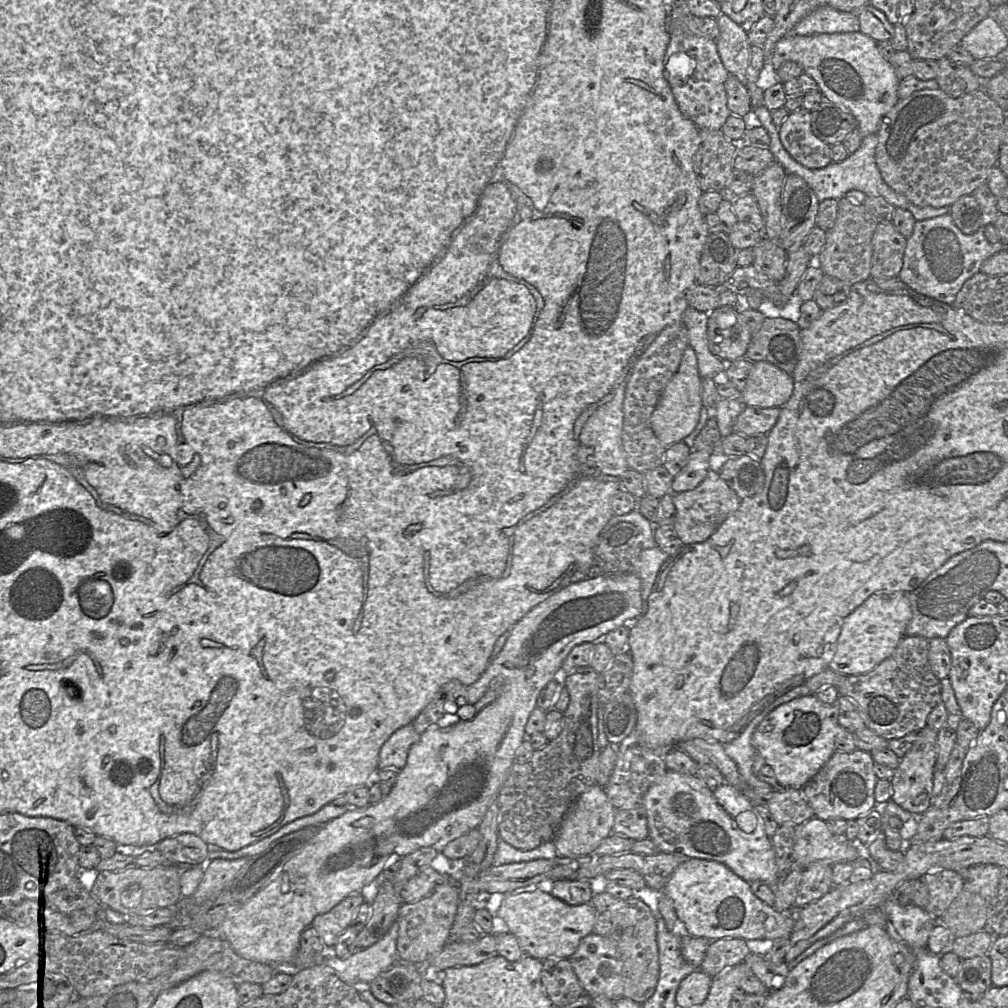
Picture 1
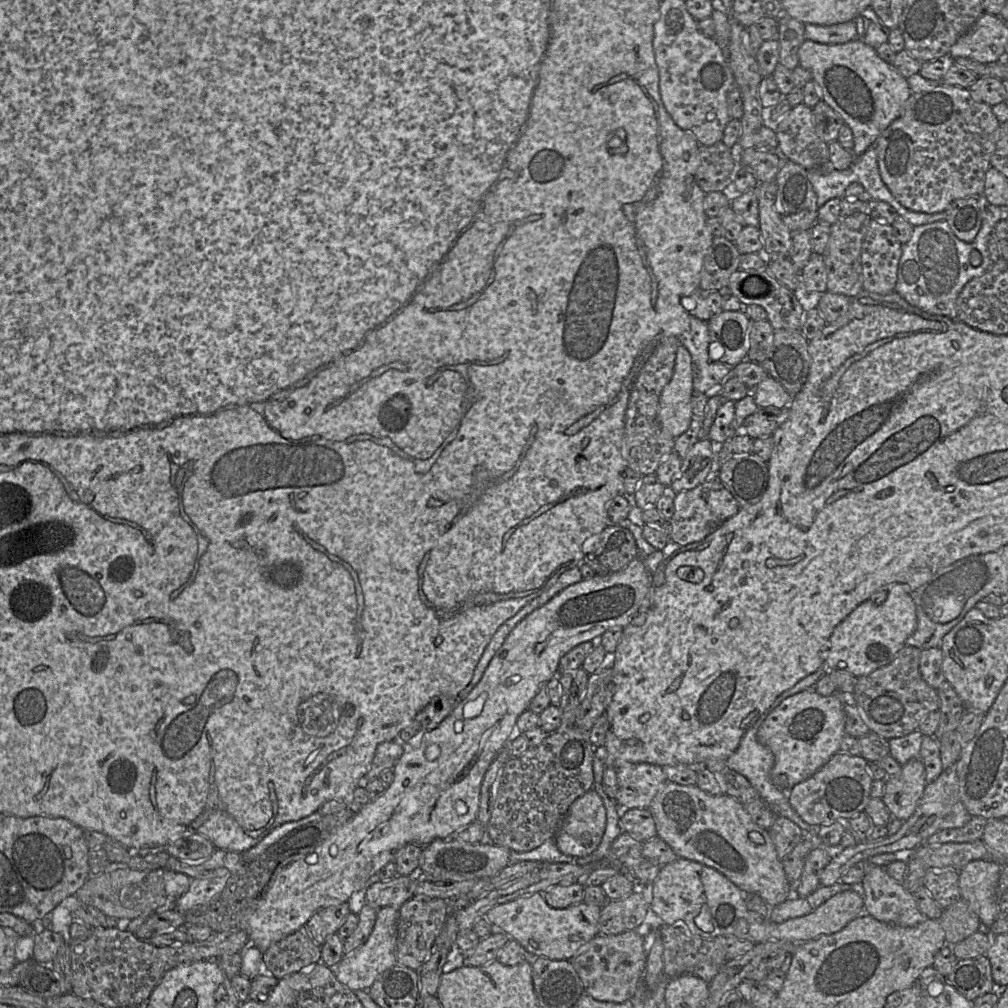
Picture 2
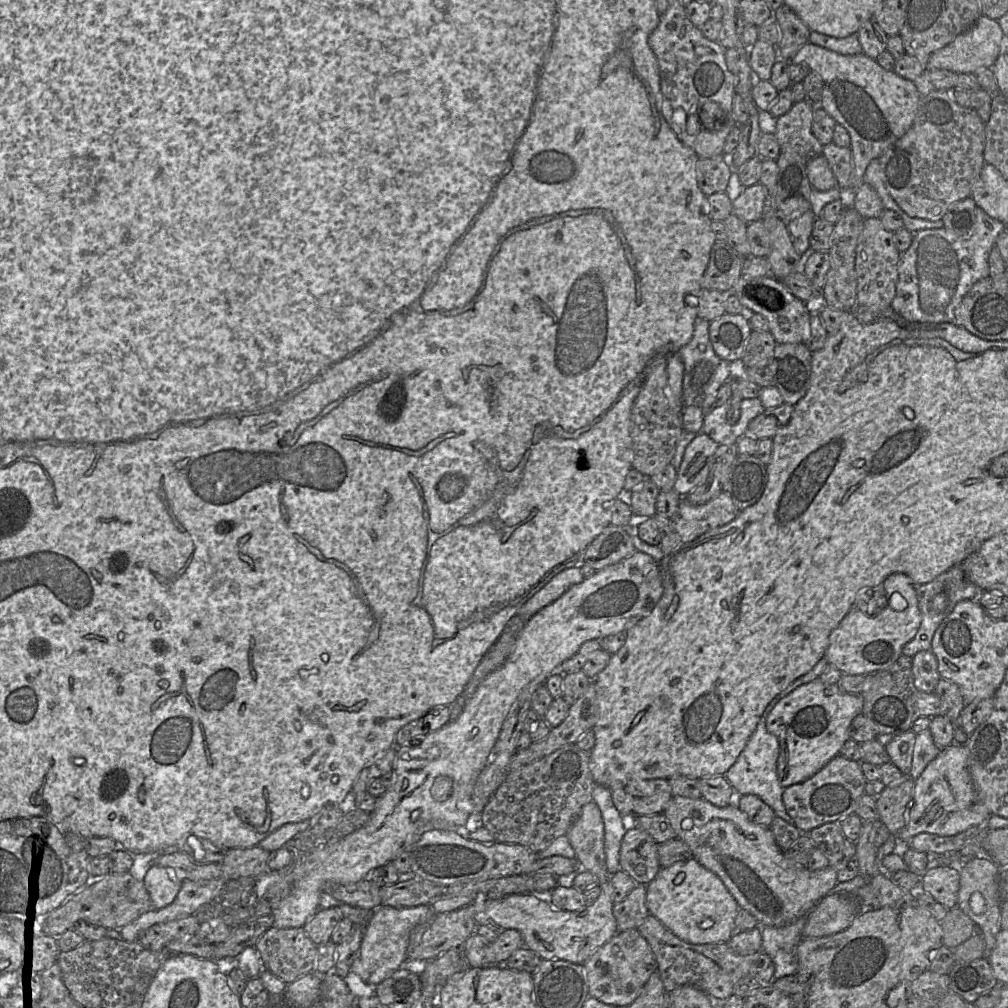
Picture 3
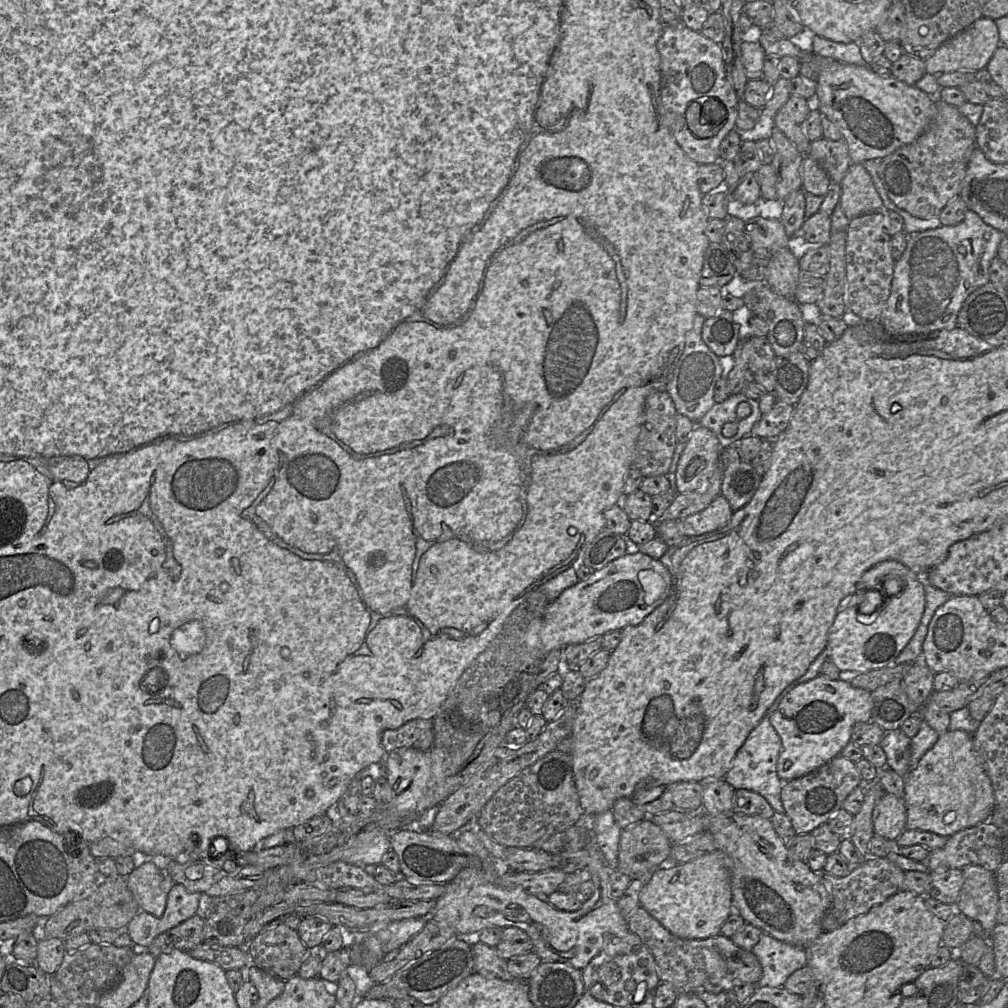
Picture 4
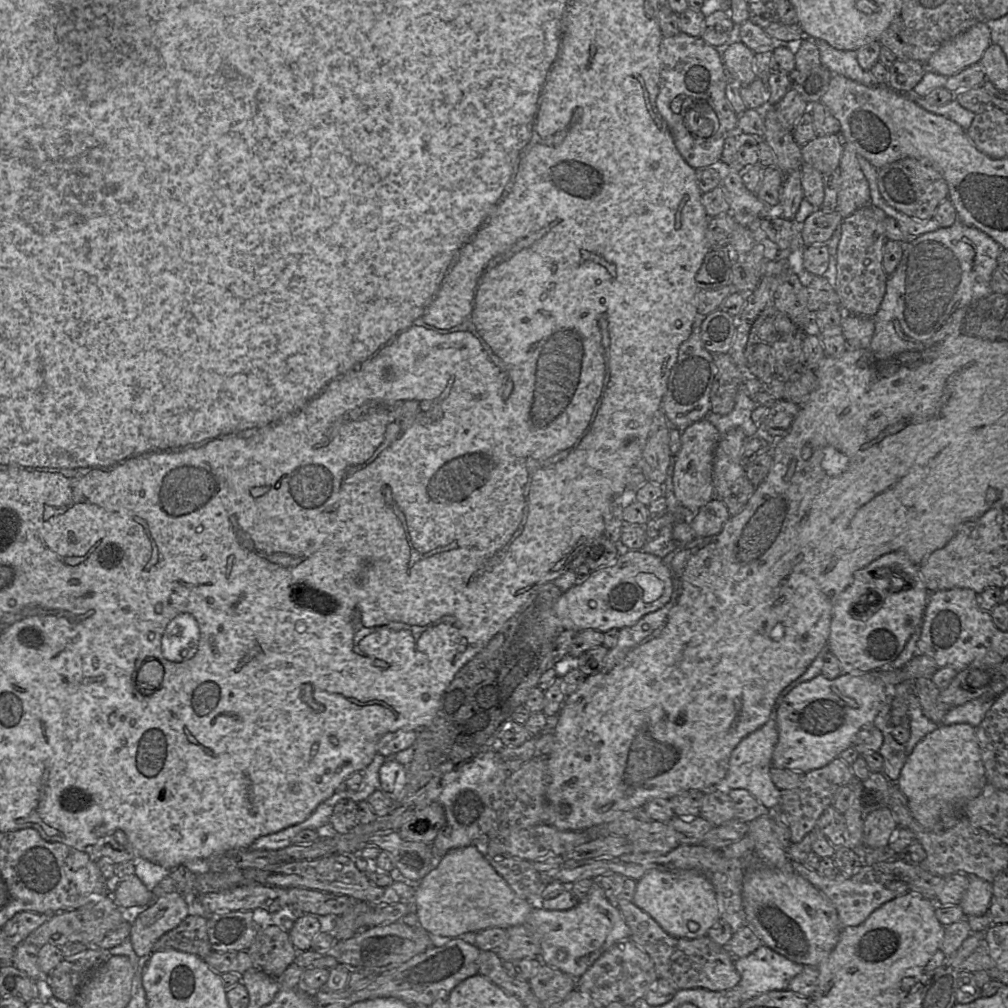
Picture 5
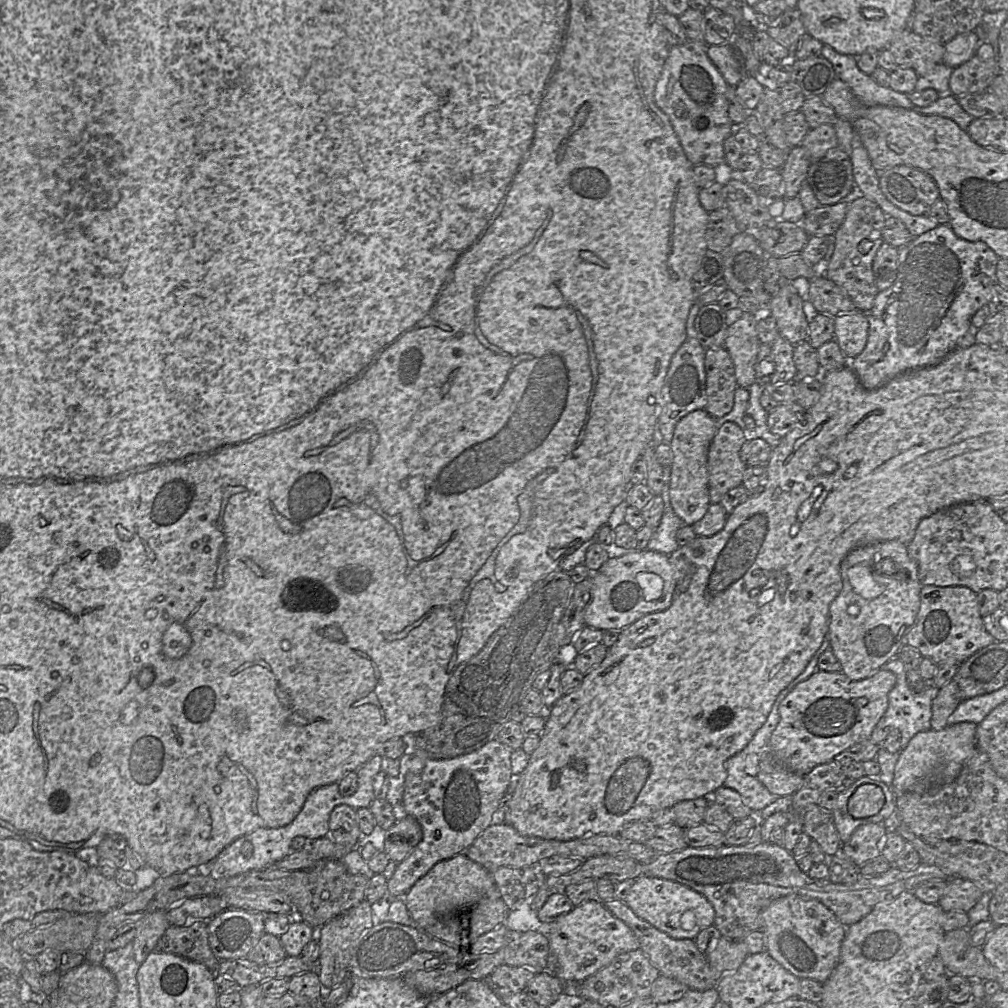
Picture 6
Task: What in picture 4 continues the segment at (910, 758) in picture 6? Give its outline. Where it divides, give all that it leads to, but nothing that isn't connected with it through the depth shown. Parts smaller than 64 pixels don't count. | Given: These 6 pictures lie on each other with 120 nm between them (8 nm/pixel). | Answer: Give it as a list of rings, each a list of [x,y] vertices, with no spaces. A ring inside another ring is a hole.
[[[964,730],[946,731],[905,778],[906,829],[950,837],[989,821],[996,807],[991,780],[977,760],[973,735]]]

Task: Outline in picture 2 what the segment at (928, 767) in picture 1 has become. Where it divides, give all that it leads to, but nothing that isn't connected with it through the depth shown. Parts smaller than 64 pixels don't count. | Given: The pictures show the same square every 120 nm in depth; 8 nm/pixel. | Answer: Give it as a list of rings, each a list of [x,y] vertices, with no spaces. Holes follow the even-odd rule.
[[[913,758],[897,775],[886,779],[882,801],[892,816],[906,821],[915,812],[926,785],[925,766],[919,758]]]

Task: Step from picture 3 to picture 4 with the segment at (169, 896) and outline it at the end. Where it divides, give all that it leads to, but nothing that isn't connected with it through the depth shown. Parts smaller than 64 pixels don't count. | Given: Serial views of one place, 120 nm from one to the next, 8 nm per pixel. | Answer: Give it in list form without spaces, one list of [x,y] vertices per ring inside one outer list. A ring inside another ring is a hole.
[[[148,862],[135,868],[127,877],[126,884],[140,910],[161,917],[165,911],[168,893],[161,889],[163,875],[154,863]]]

